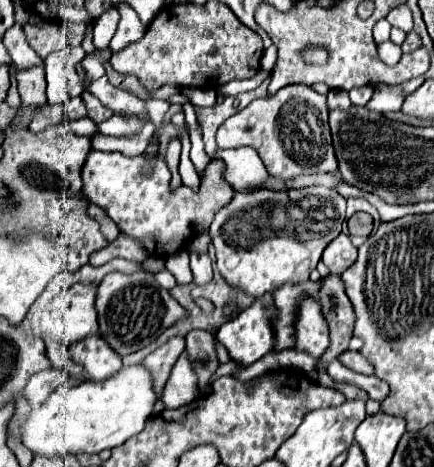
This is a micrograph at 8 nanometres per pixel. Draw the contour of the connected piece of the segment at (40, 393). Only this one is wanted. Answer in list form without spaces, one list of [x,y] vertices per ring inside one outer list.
[[[47,369],[41,373],[35,373],[29,377],[25,389],[23,389],[23,397],[33,405],[41,405],[53,389],[57,389],[61,383],[71,381],[71,377],[65,371],[57,371],[57,369]]]

